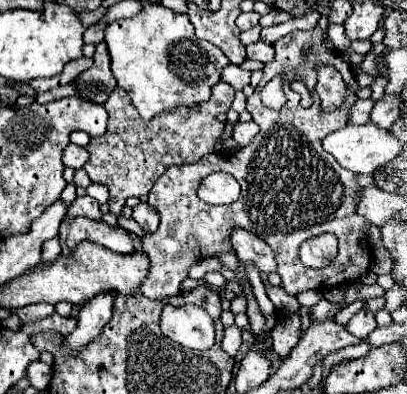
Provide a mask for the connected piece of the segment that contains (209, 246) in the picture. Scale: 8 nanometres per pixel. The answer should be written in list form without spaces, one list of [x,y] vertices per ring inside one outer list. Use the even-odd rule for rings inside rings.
[[[320,27],[314,31],[288,33],[274,43],[274,49],[276,57],[272,63],[264,65],[264,77],[246,105],[252,119],[260,125],[260,133],[252,145],[242,147],[236,155],[210,153],[198,163],[170,167],[152,185],[148,203],[160,213],[160,227],[156,233],[142,239],[144,253],[150,259],[150,273],[140,291],[148,299],[164,301],[180,295],[180,283],[188,277],[190,267],[196,265],[200,257],[208,259],[234,251],[230,247],[230,231],[240,227],[262,237],[272,247],[276,253],[282,287],[290,295],[298,295],[304,289],[332,289],[352,283],[370,269],[372,249],[368,243],[368,231],[372,225],[354,213],[354,205],[358,205],[358,193],[362,193],[362,187],[356,181],[358,175],[342,169],[342,165],[338,165],[334,157],[322,149],[322,139],[348,123],[350,105],[354,105],[352,91],[354,95],[358,91],[356,77],[350,65],[342,61],[336,51],[328,51],[324,47],[324,31]],[[320,65],[334,65],[350,87],[350,93],[338,111],[326,112],[320,108],[320,99],[315,91],[316,67]],[[278,73],[285,73],[281,75],[287,104],[282,111],[272,111],[260,101],[260,91]],[[295,77],[301,78],[306,84],[314,99],[312,107],[302,107],[300,94],[290,88],[289,82]],[[214,171],[228,171],[242,185],[242,193],[236,203],[214,207],[198,199],[196,179],[204,179]],[[320,233],[336,233],[338,255],[328,267],[312,269],[300,261],[298,249],[302,241]]]

